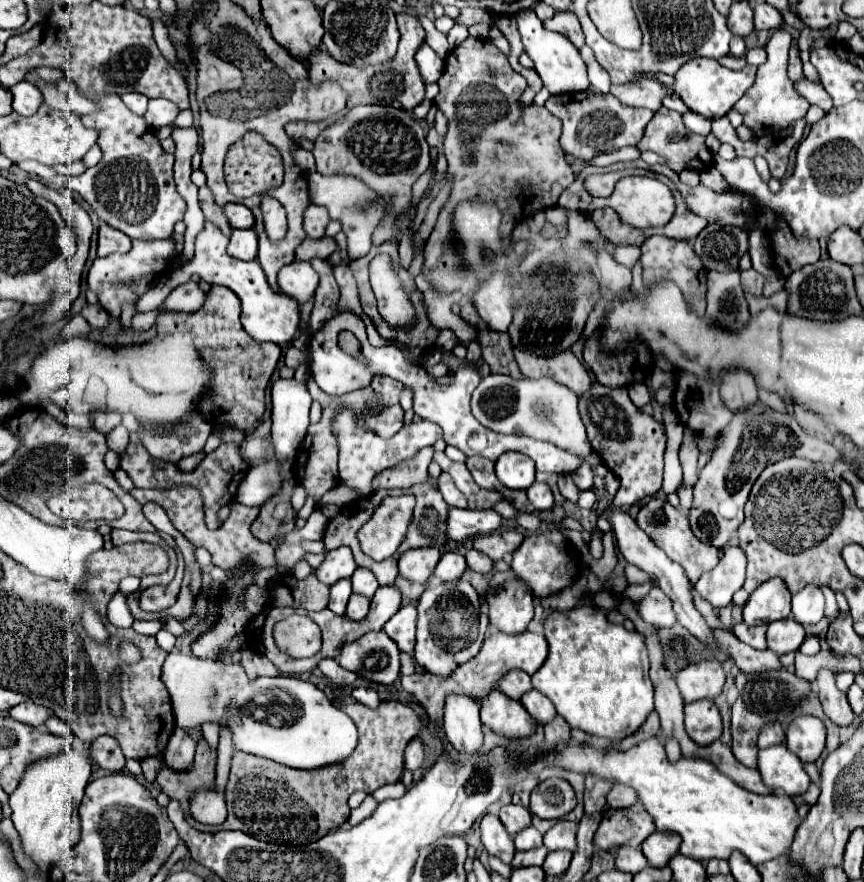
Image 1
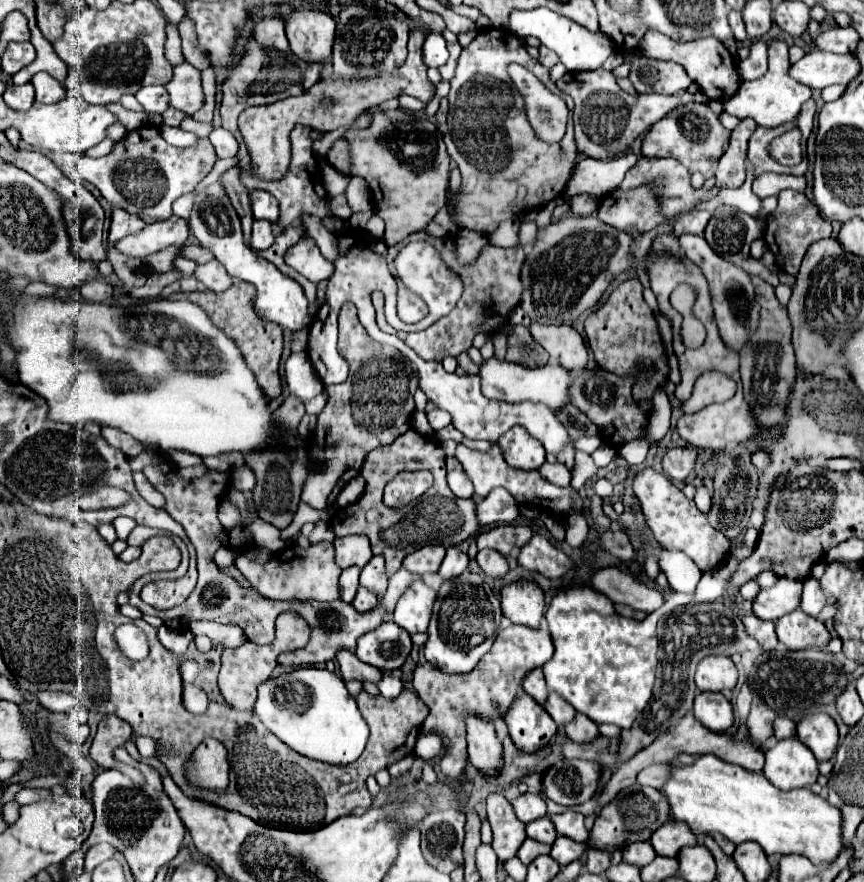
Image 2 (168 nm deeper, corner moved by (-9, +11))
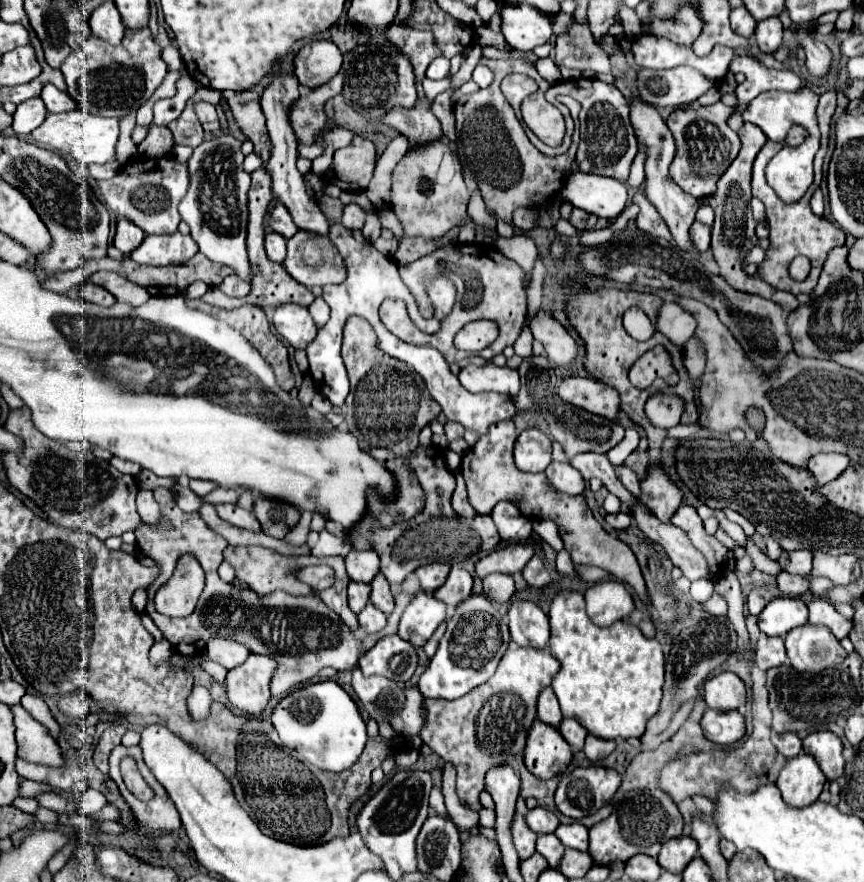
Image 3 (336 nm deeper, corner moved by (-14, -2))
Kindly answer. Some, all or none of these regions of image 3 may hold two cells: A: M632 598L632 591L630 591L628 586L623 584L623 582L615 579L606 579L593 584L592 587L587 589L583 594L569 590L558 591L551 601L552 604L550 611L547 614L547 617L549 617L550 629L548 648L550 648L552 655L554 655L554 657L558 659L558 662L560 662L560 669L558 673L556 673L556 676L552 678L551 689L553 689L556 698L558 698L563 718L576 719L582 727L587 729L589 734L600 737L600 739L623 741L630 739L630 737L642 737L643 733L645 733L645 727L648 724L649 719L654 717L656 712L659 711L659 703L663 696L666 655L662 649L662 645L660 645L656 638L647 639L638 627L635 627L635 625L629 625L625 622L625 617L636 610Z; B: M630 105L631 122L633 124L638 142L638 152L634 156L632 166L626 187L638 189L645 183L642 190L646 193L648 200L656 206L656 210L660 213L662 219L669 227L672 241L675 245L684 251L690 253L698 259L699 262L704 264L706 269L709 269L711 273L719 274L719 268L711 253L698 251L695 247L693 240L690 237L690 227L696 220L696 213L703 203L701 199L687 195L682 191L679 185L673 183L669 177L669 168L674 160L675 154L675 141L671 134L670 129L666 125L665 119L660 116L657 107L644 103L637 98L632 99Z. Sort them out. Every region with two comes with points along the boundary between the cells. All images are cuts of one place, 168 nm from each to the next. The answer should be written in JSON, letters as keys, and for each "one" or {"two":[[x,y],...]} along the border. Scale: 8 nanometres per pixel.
{"A":{"two":[[583,593],[587,616],[594,623],[605,626],[615,620],[624,620]]},"B":{"two":[[639,144],[641,143],[645,147],[645,182]]}}

